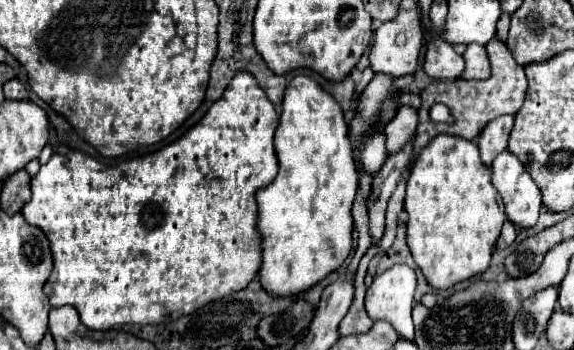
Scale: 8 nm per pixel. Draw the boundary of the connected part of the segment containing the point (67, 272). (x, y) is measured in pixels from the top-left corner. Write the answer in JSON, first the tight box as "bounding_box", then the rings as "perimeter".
{"bounding_box":[21,71,279,331],"perimeter":[[[239,71],[231,79],[223,97],[209,107],[205,117],[191,131],[187,131],[181,139],[177,139],[175,143],[171,143],[151,155],[131,159],[129,163],[125,163],[125,167],[103,165],[103,163],[95,161],[93,157],[83,155],[81,151],[69,151],[67,155],[53,155],[49,159],[49,163],[43,165],[41,171],[31,179],[33,197],[21,211],[25,221],[39,227],[45,233],[45,237],[49,239],[55,267],[53,267],[49,281],[45,283],[45,293],[49,295],[51,307],[71,305],[77,309],[83,325],[97,329],[97,331],[105,331],[105,329],[111,329],[115,325],[125,325],[125,323],[149,325],[149,323],[163,323],[167,319],[179,319],[181,315],[189,315],[219,297],[245,289],[249,285],[249,281],[257,275],[259,263],[261,263],[259,261],[261,259],[261,251],[259,251],[261,237],[257,235],[257,227],[255,227],[255,223],[257,223],[255,191],[259,187],[267,187],[279,171],[277,155],[275,155],[275,147],[273,147],[273,135],[277,131],[277,125],[279,125],[277,111],[269,103],[265,91],[261,91],[261,87],[257,87],[257,81],[251,79],[249,73]]]}

